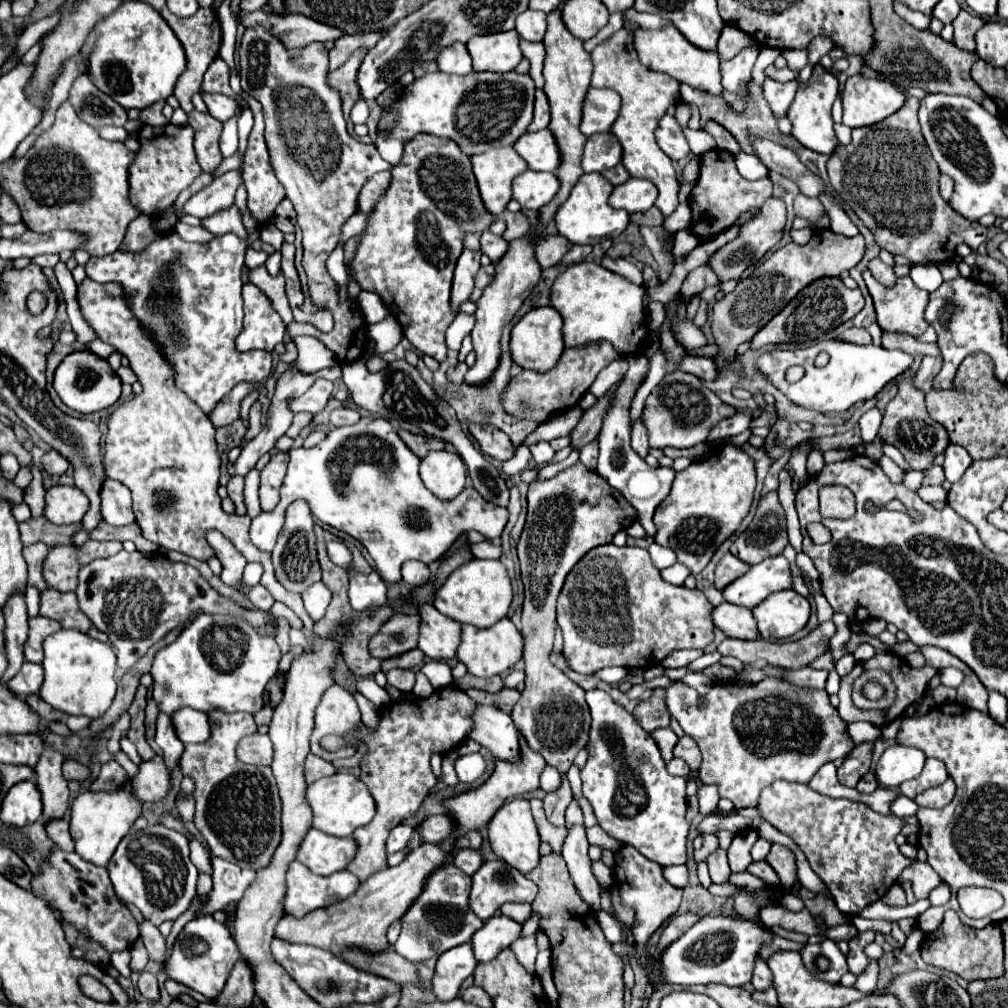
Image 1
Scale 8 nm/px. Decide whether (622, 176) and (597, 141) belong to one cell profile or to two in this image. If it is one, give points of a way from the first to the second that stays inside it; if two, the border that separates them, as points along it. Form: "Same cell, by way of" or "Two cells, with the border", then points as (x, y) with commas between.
Two cells, with the border (601, 173), (604, 170), (608, 170), (608, 168), (614, 168), (614, 166), (617, 166), (619, 163), (621, 163)

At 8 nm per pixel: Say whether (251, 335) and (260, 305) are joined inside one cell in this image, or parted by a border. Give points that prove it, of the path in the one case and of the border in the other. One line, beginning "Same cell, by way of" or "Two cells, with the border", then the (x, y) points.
Same cell, by way of (255, 320)

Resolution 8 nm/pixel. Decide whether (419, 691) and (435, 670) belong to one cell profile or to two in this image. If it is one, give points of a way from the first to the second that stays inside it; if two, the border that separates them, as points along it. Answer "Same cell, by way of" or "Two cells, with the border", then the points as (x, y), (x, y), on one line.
Two cells, with the border (419, 670), (429, 679), (429, 682), (430, 684), (432, 684), (435, 691)

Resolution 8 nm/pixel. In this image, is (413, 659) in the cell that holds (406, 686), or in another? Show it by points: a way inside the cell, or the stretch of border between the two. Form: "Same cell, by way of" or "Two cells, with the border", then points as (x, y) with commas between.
Two cells, with the border (386, 673), (396, 668), (415, 670)

